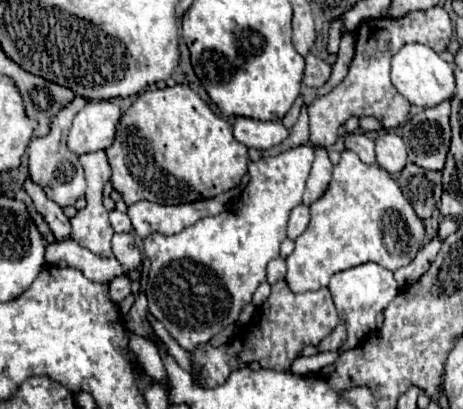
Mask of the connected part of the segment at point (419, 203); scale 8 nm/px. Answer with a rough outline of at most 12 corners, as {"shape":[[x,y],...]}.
{"shape":[[406,164],[398,184],[422,220],[442,196],[440,172]]}

